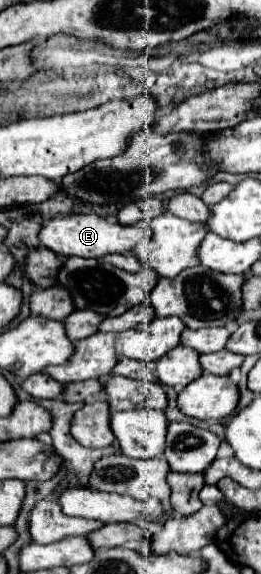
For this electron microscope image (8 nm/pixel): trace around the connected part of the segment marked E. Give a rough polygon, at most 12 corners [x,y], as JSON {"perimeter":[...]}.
{"perimeter":[[91,215],[47,221],[43,247],[61,257],[105,257],[149,239],[147,225]]}

